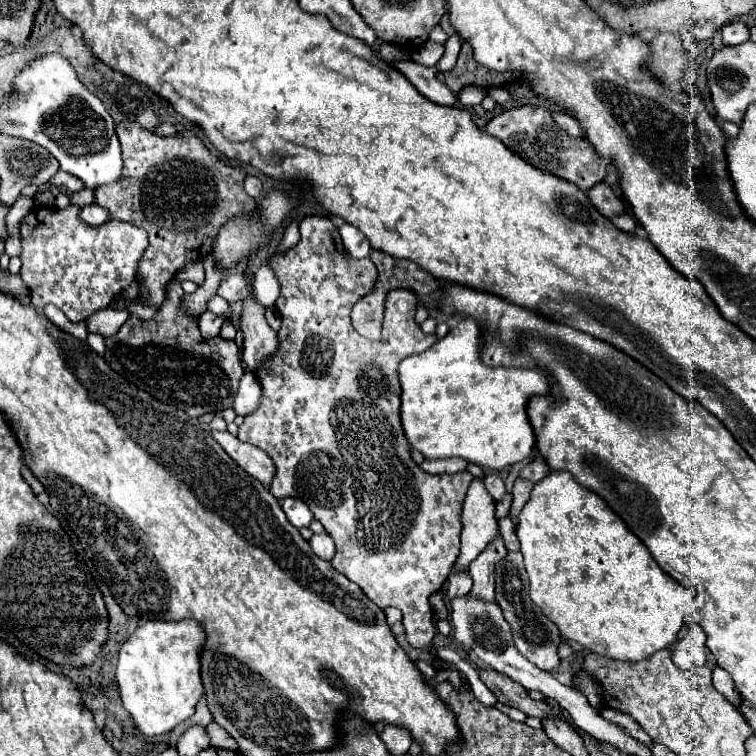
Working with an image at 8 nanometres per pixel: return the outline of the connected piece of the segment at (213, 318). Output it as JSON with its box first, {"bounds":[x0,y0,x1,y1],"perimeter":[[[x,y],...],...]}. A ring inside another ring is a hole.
{"bounds":[198,312,222,340],"perimeter":[[[204,312],[200,316],[200,322],[198,322],[198,328],[200,328],[200,334],[204,340],[210,340],[210,338],[216,338],[220,334],[220,326],[222,326],[222,318],[218,318],[216,314],[212,312]]]}

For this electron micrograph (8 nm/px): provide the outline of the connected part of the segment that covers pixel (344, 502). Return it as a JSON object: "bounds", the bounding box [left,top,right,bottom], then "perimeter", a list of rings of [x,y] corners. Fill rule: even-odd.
{"bounds":[238,216,472,650],"perimeter":[[[306,216],[300,222],[300,242],[286,250],[286,252],[276,252],[270,256],[270,268],[274,270],[274,274],[278,276],[280,282],[280,298],[276,300],[276,310],[280,312],[282,318],[282,328],[278,332],[280,336],[280,352],[276,356],[276,360],[272,360],[272,368],[270,372],[260,372],[260,384],[264,390],[264,400],[260,404],[260,408],[256,412],[252,412],[252,416],[244,418],[244,424],[238,428],[238,438],[242,442],[254,444],[258,448],[262,448],[276,464],[276,478],[272,480],[270,492],[276,498],[286,498],[286,496],[294,496],[300,498],[304,502],[308,502],[308,508],[312,508],[314,520],[318,520],[324,530],[332,536],[334,544],[336,544],[336,554],[330,560],[332,566],[342,572],[346,578],[350,578],[352,582],[356,582],[362,592],[378,606],[378,608],[388,608],[394,606],[398,610],[402,610],[402,624],[406,628],[408,634],[408,642],[414,648],[420,650],[428,650],[432,646],[432,638],[434,638],[434,618],[432,618],[432,608],[428,604],[428,596],[436,590],[440,590],[452,570],[452,564],[458,558],[460,552],[460,504],[464,502],[468,484],[472,482],[472,474],[462,470],[456,474],[426,474],[418,468],[418,464],[412,462],[410,458],[410,448],[408,448],[408,440],[404,440],[402,428],[400,428],[400,384],[398,384],[398,364],[402,362],[402,358],[408,358],[412,354],[420,354],[424,350],[428,350],[434,342],[436,336],[434,334],[422,334],[420,328],[414,322],[414,314],[416,314],[416,298],[412,292],[408,290],[392,290],[388,292],[386,298],[386,306],[384,306],[384,322],[382,322],[382,340],[366,340],[360,338],[360,334],[352,328],[352,320],[350,320],[350,310],[352,306],[362,300],[364,296],[368,296],[378,280],[378,270],[372,264],[370,258],[362,258],[362,260],[350,260],[344,256],[342,250],[342,240],[338,234],[338,228],[332,224],[330,218],[324,216]]]}

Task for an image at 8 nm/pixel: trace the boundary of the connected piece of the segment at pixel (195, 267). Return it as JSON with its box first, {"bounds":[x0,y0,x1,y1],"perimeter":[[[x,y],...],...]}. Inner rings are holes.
{"bounds":[174,261,205,284],"perimeter":[[[201,261],[188,263],[175,275],[174,279],[183,282],[190,280],[196,282],[196,284],[202,284],[202,280],[205,280],[205,270]]]}

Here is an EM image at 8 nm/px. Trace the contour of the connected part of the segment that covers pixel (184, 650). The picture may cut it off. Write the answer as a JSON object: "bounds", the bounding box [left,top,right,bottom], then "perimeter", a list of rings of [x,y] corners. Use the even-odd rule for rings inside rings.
{"bounds":[116,620,206,736],"perimeter":[[[148,620],[122,644],[116,680],[124,708],[132,714],[136,728],[144,736],[162,736],[194,714],[198,700],[204,696],[200,676],[200,654],[204,642],[206,632],[196,620]]]}

